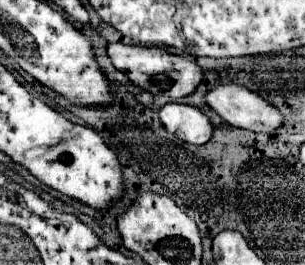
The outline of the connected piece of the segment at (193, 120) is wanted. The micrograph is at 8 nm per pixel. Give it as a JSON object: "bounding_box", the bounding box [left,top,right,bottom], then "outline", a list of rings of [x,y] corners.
{"bounding_box":[160,104,214,144],"outline":[[[164,104],[160,108],[160,120],[168,132],[176,132],[176,136],[188,144],[206,144],[214,132],[210,118],[188,104]]]}

